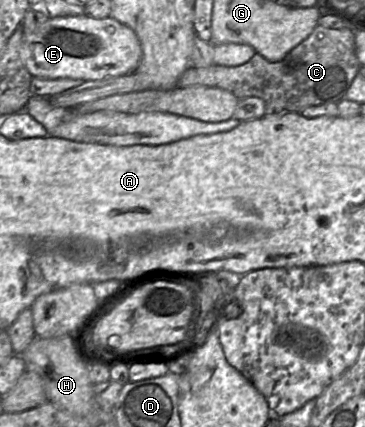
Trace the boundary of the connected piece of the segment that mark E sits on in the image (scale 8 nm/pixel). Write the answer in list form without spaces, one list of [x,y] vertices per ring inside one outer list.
[[[65,16],[49,18],[33,33],[23,34],[19,55],[32,77],[99,81],[134,73],[142,49],[135,32],[115,19]]]

